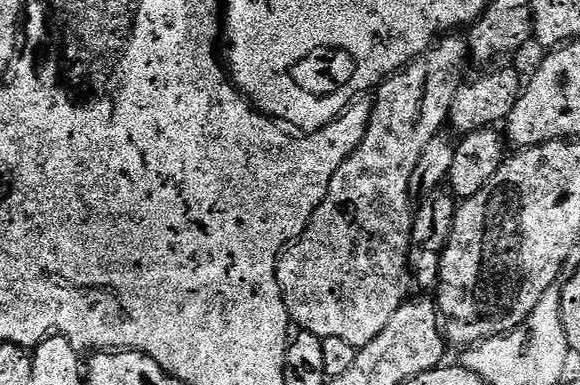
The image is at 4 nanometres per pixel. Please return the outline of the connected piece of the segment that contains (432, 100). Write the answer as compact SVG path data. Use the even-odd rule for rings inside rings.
M447 34L436 40L423 55L416 56L406 68L396 72L393 76L388 76L382 84L378 85L376 92L379 93L373 96L369 130L365 134L361 146L357 146L357 150L353 150L353 154L337 170L337 174L333 174L333 182L329 182L329 194L323 199L321 206L317 206L309 226L298 238L292 240L284 248L283 255L279 258L279 285L287 303L287 309L291 311L291 319L302 331L311 332L314 336L322 336L324 340L343 338L354 348L361 349L369 342L373 342L373 338L377 338L377 334L381 334L381 330L385 330L385 326L389 326L389 318L393 318L393 314L397 314L399 307L408 299L407 291L413 288L413 273L409 266L409 254L411 253L411 231L415 222L409 182L413 176L413 170L416 169L421 159L421 154L425 153L425 146L429 145L431 138L442 133L448 123L453 98L457 94L460 84L465 80L463 67L466 64L469 64L469 45L466 39L459 34Z

